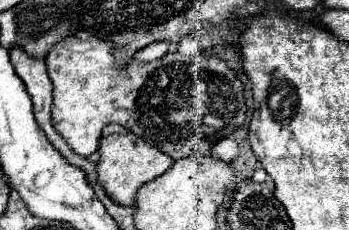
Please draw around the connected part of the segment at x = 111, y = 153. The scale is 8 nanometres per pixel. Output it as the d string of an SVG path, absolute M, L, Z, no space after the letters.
M111 134L111 136L103 136L99 140L99 162L97 162L97 180L103 186L105 194L121 206L133 206L135 202L135 194L137 190L145 184L151 182L153 178L165 174L173 160L163 154L161 150L149 146L143 138L135 136L135 134Z

